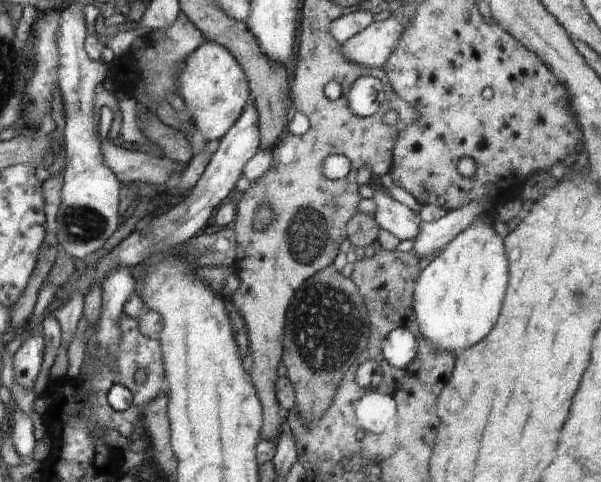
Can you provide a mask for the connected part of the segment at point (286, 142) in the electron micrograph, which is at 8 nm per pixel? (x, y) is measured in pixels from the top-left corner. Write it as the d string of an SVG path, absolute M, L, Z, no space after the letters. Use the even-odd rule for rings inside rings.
M301 36L298 62L294 80L290 85L292 108L306 115L311 123L305 134L297 136L285 132L273 148L273 160L269 169L257 180L251 181L249 189L236 203L236 216L231 225L235 232L237 260L235 269L240 281L238 291L229 300L239 308L245 320L249 349L254 365L250 371L253 386L257 390L262 407L261 437L276 441L287 425L284 413L275 396L277 370L283 357L283 342L287 310L295 292L313 274L332 266L340 245L348 236L346 225L358 212L360 195L356 175L361 166L367 166L375 175L390 173L393 150L397 138L413 120L417 112L401 100L393 91L382 68L365 68L345 60L342 50L337 52L311 52L311 40ZM361 76L377 78L384 87L384 100L375 114L369 117L356 116L348 109L345 97L351 86ZM334 80L342 88L342 98L330 100L324 94L326 84ZM388 110L397 112L397 122L386 124L383 116ZM327 156L345 156L351 170L345 178L331 180L322 176L321 162ZM268 204L274 212L271 223L255 230L254 216L260 206Z

